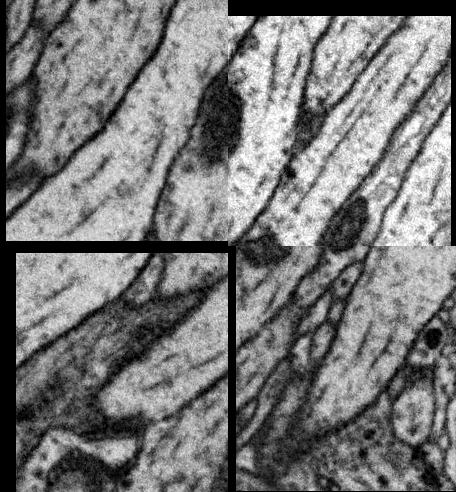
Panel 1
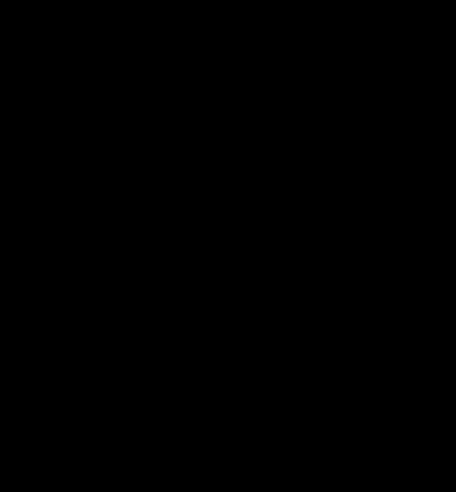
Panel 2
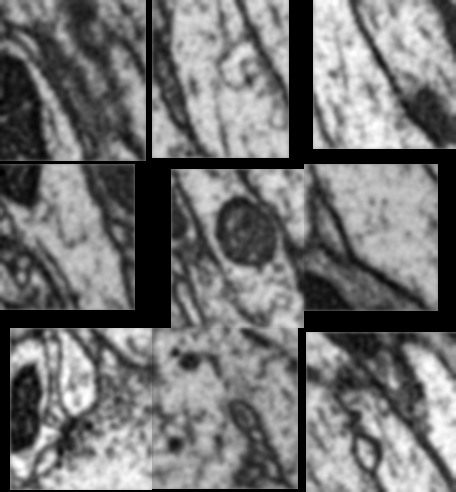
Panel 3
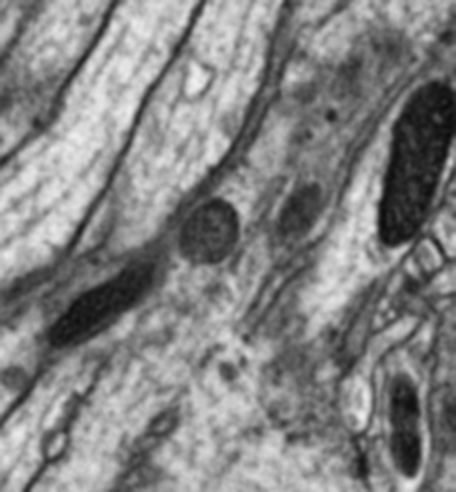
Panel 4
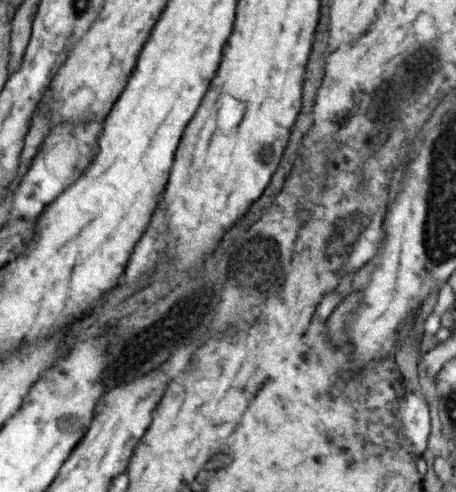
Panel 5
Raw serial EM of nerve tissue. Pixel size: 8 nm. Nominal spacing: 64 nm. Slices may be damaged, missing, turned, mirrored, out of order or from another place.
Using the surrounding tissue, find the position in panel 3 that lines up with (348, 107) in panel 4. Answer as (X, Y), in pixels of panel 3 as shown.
(90, 87)

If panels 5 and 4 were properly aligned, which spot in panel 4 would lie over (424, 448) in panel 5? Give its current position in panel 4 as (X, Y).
(366, 427)

